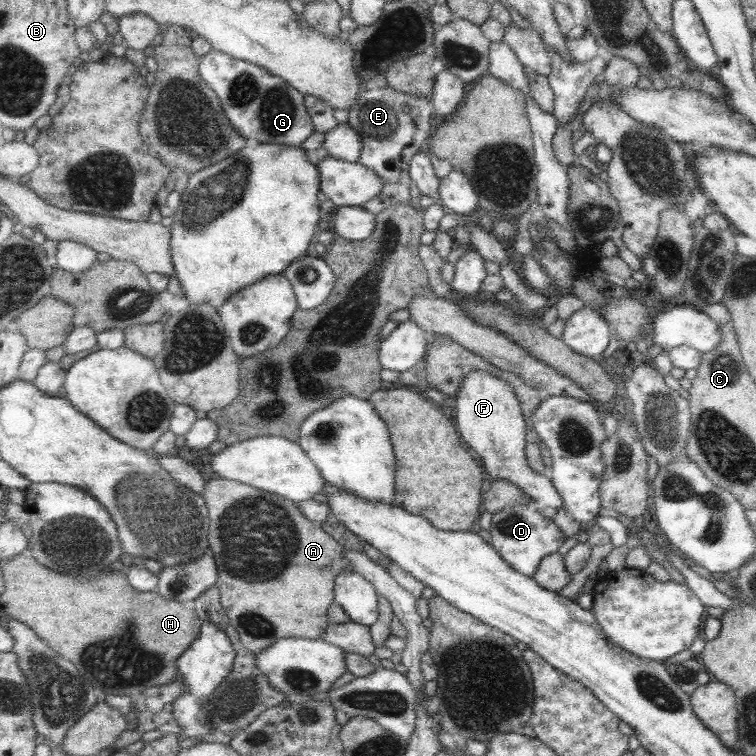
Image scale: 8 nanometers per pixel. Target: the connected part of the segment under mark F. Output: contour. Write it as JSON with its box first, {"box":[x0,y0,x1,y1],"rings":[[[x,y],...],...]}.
{"box":[456,370,563,511],"rings":[[[475,370],[463,380],[461,392],[456,396],[457,424],[461,436],[467,440],[471,449],[483,459],[483,466],[494,479],[507,479],[523,489],[541,508],[549,507],[556,511],[563,508],[558,491],[541,473],[525,466],[523,444],[525,444],[525,422],[523,410],[515,388],[500,376]]]}

